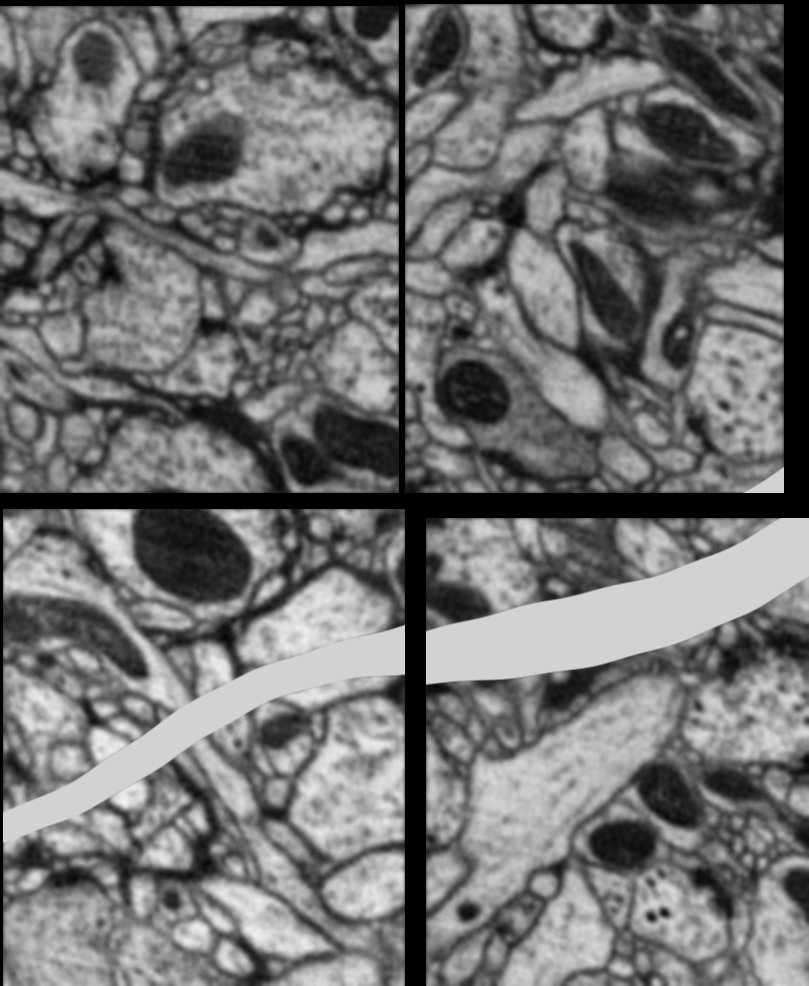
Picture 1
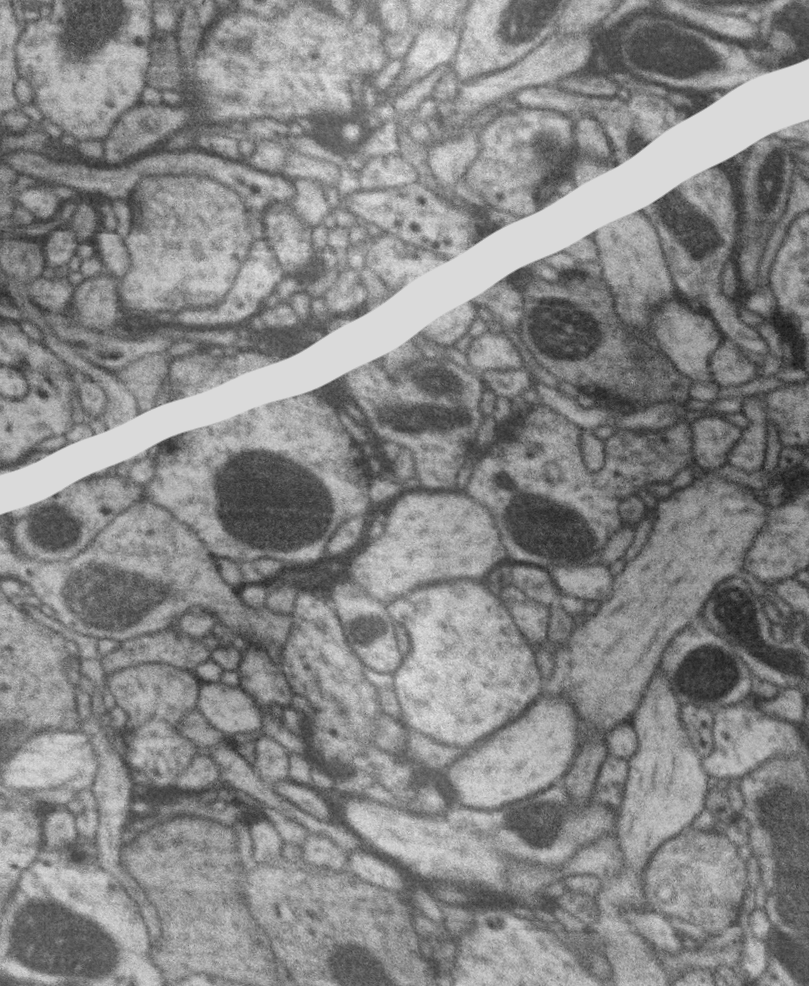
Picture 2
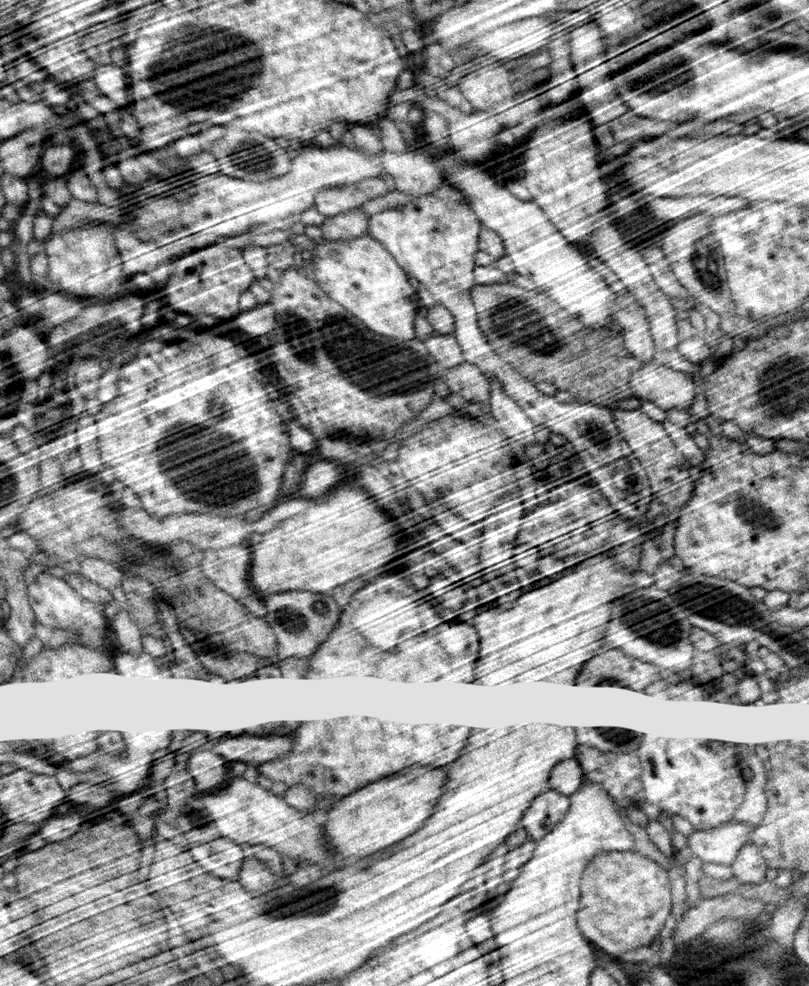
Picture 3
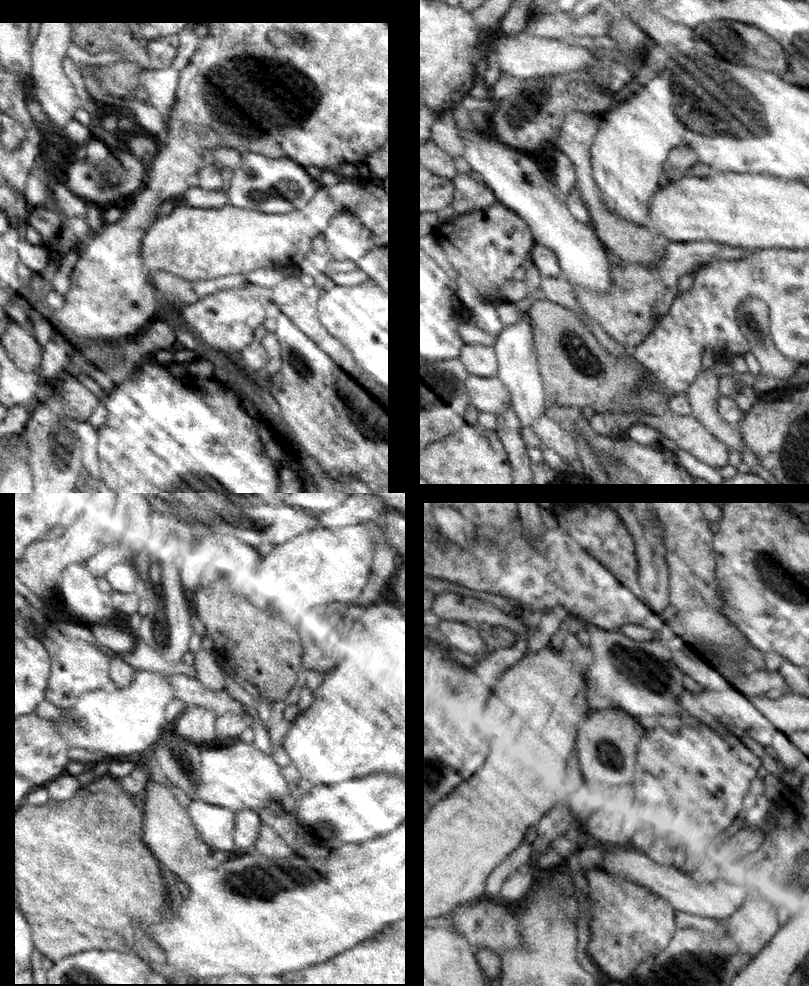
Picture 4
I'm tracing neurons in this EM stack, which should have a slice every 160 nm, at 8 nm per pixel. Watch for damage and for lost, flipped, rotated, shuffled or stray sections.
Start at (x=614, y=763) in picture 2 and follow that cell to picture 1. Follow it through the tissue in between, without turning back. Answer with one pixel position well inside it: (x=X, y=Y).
(x=514, y=922)

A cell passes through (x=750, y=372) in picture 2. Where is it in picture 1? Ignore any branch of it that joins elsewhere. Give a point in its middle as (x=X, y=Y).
(x=617, y=453)

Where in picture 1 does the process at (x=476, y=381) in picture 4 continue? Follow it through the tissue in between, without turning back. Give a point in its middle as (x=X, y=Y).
(x=453, y=464)

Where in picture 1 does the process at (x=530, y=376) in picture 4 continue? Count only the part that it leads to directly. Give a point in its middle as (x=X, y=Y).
(x=526, y=523)

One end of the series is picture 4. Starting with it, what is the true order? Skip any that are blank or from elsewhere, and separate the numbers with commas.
4, 3, 1, 2

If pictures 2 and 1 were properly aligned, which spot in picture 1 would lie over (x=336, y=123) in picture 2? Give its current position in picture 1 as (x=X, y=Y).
(x=315, y=210)

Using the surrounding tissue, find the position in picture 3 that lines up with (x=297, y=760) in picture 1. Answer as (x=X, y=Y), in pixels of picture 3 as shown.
(x=319, y=639)

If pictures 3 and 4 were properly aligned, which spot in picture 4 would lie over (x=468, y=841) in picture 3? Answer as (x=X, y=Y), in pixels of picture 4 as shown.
(x=477, y=848)

